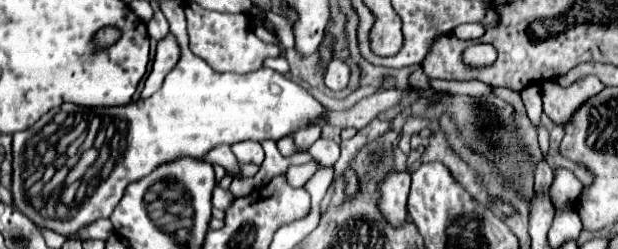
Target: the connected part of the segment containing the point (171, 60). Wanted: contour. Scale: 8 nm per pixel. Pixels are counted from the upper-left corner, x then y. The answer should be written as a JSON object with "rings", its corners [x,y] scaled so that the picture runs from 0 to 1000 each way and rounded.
{"rings":[[[273,133],[273,149],[267,149],[257,181],[254,181],[254,221],[248,245],[248,285],[241,293],[238,325],[235,325],[235,357],[228,373],[228,390],[244,390],[251,365],[257,365],[267,293],[273,293],[286,245],[293,237],[293,197],[290,173],[283,165],[283,149]]]}

